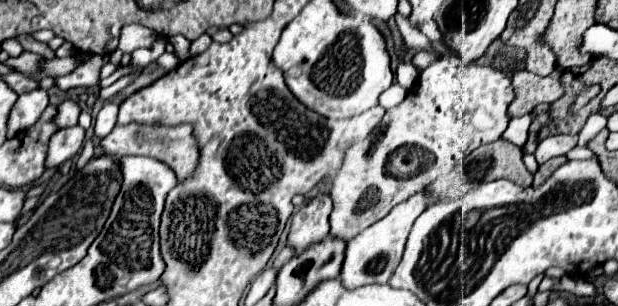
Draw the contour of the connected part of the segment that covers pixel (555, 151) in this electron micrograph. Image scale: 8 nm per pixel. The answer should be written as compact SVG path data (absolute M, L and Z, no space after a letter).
M568 134L548 136L538 144L534 156L536 156L538 164L544 164L546 160L550 160L554 156L564 156L568 150L572 150L576 146L576 140L578 140L576 136L568 136Z

